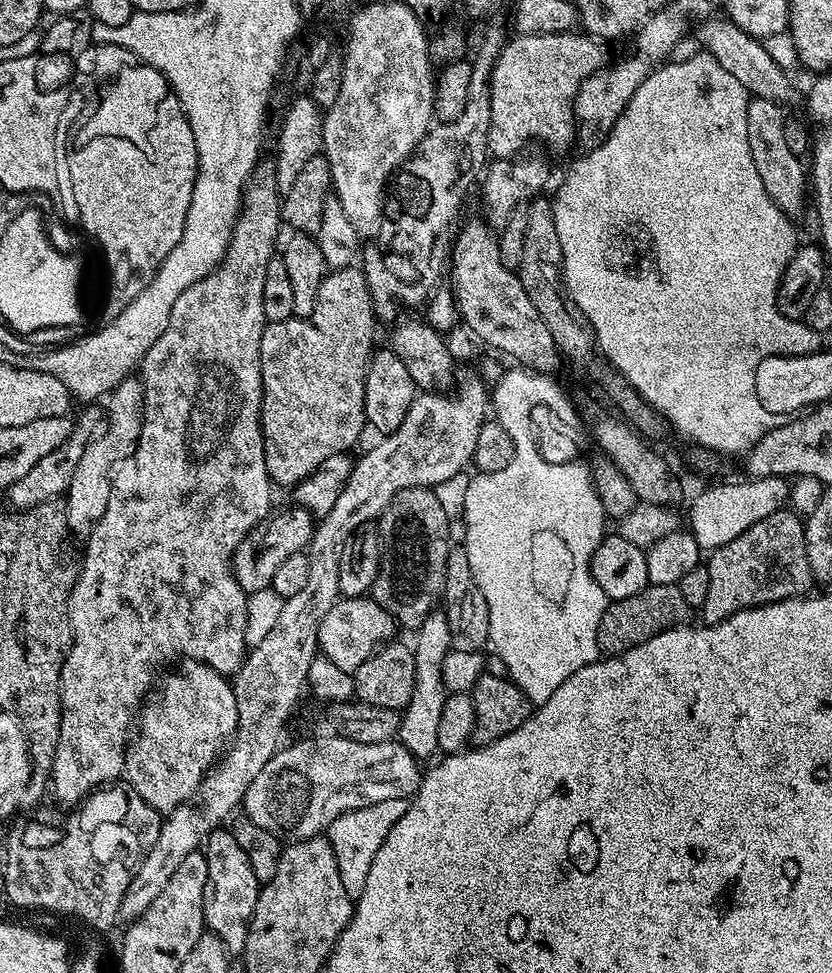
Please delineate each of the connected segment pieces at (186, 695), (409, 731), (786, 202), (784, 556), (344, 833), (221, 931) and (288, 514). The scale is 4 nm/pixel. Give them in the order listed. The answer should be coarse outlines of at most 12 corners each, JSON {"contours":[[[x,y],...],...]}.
{"contours":[[[188,662],[143,705],[127,787],[189,803],[235,736],[229,677]],[[433,610],[415,629],[414,694],[398,739],[417,758],[437,755],[449,696],[442,666],[450,626]],[[749,99],[755,179],[789,218],[810,180],[786,143],[785,109]],[[804,520],[754,522],[707,557],[705,625],[813,587]],[[387,800],[334,818],[332,843],[348,896],[362,894],[408,800]],[[227,827],[204,841],[204,927],[243,949],[262,882]],[[305,508],[269,511],[234,550],[232,573],[251,594],[312,541]]]}

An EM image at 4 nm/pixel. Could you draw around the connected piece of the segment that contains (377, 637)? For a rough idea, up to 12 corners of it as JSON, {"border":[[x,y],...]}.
{"border":[[367,595],[322,618],[318,648],[355,674],[398,631]]}

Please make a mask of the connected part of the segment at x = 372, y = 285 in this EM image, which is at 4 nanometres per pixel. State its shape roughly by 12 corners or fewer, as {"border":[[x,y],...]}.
{"border":[[496,20],[464,115],[433,123],[362,248],[381,321],[433,295],[490,160]]}

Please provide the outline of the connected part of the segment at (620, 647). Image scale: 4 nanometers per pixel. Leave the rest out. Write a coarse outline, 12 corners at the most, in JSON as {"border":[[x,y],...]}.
{"border":[[649,584],[609,603],[598,622],[605,657],[690,615],[679,586]]}

